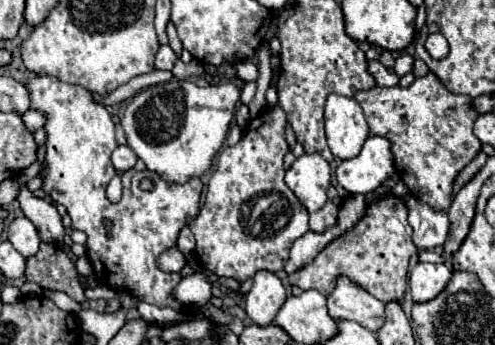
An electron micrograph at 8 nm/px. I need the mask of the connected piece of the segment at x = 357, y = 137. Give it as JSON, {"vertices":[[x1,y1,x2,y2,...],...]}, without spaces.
{"vertices":[[329,93,325,103,325,133,329,149,335,157,355,157,369,135,361,105,353,97]]}

